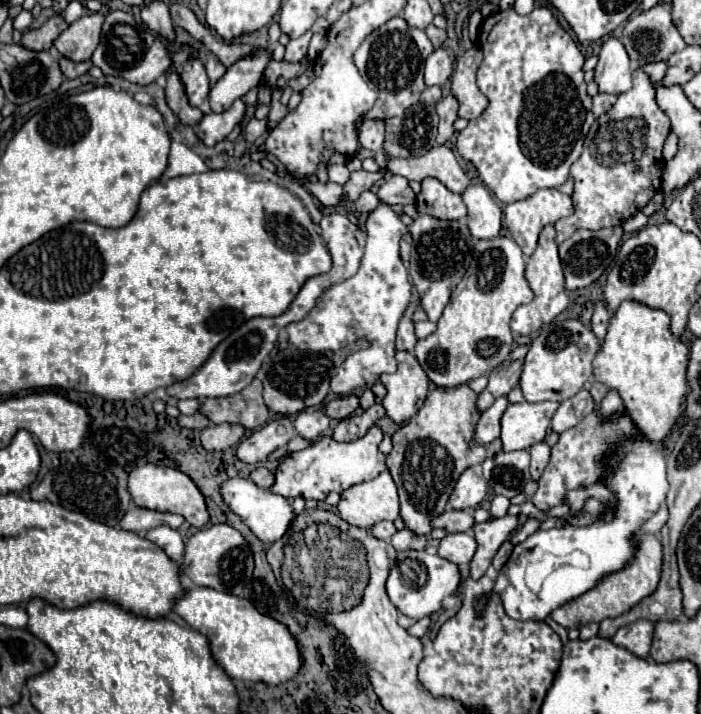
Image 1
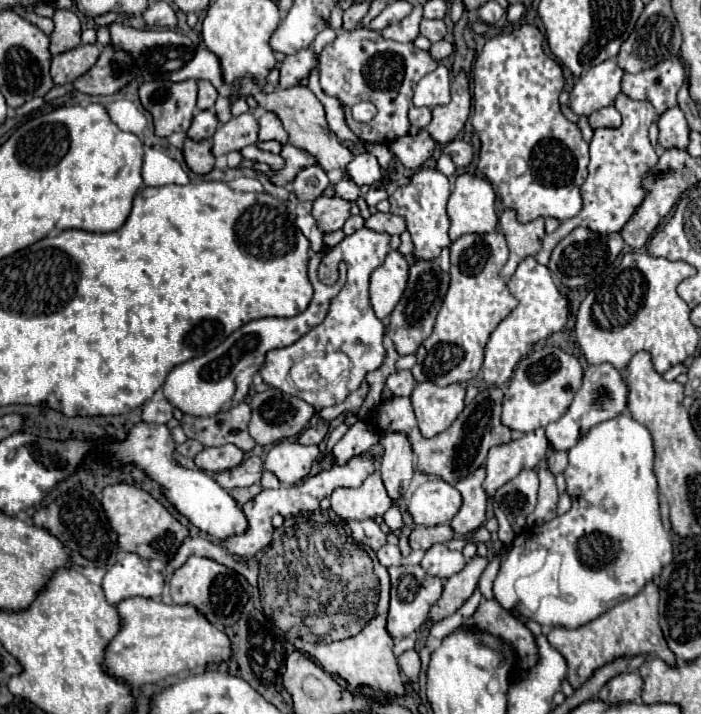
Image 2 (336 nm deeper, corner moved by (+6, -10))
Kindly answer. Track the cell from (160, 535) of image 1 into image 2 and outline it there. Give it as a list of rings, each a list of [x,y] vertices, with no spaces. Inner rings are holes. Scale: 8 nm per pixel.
[[[124,553],[122,559],[118,559],[118,563],[114,563],[106,571],[102,581],[102,589],[110,605],[116,605],[130,597],[156,599],[160,597],[162,587],[164,587],[162,573],[154,571],[134,553]]]

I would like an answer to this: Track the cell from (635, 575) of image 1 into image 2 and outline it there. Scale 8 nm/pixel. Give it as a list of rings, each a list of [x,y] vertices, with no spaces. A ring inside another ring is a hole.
[[[648,583],[644,591],[636,597],[612,607],[598,619],[578,629],[554,627],[548,633],[548,643],[564,655],[568,663],[568,683],[574,689],[586,683],[586,679],[590,679],[592,673],[602,665],[626,655],[654,655],[664,663],[670,663],[670,667],[676,667],[676,657],[668,649],[662,629],[658,625],[658,587],[654,583]]]

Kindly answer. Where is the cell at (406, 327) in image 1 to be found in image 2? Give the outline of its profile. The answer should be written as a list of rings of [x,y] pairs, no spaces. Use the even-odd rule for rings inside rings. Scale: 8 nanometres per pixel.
[[[410,371],[394,373],[394,375],[390,375],[388,381],[386,381],[386,387],[388,387],[394,395],[402,395],[402,397],[410,397],[414,385],[416,385],[416,381],[414,381],[414,377],[412,377]]]

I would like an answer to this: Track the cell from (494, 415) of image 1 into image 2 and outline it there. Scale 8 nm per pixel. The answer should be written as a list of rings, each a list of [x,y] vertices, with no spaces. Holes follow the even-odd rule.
[[[480,467],[472,477],[458,481],[456,485],[456,489],[462,495],[462,507],[456,513],[456,517],[450,521],[450,527],[460,537],[474,533],[486,521],[488,497],[482,489],[482,481],[484,481],[484,467]]]

